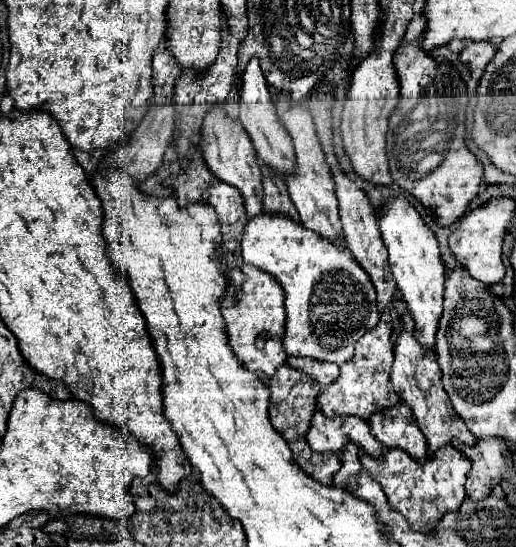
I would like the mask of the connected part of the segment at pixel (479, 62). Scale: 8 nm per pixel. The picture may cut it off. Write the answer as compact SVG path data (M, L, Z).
M467 43L461 51L461 61L473 71L483 75L489 59L493 59L493 53L497 51L495 43Z

